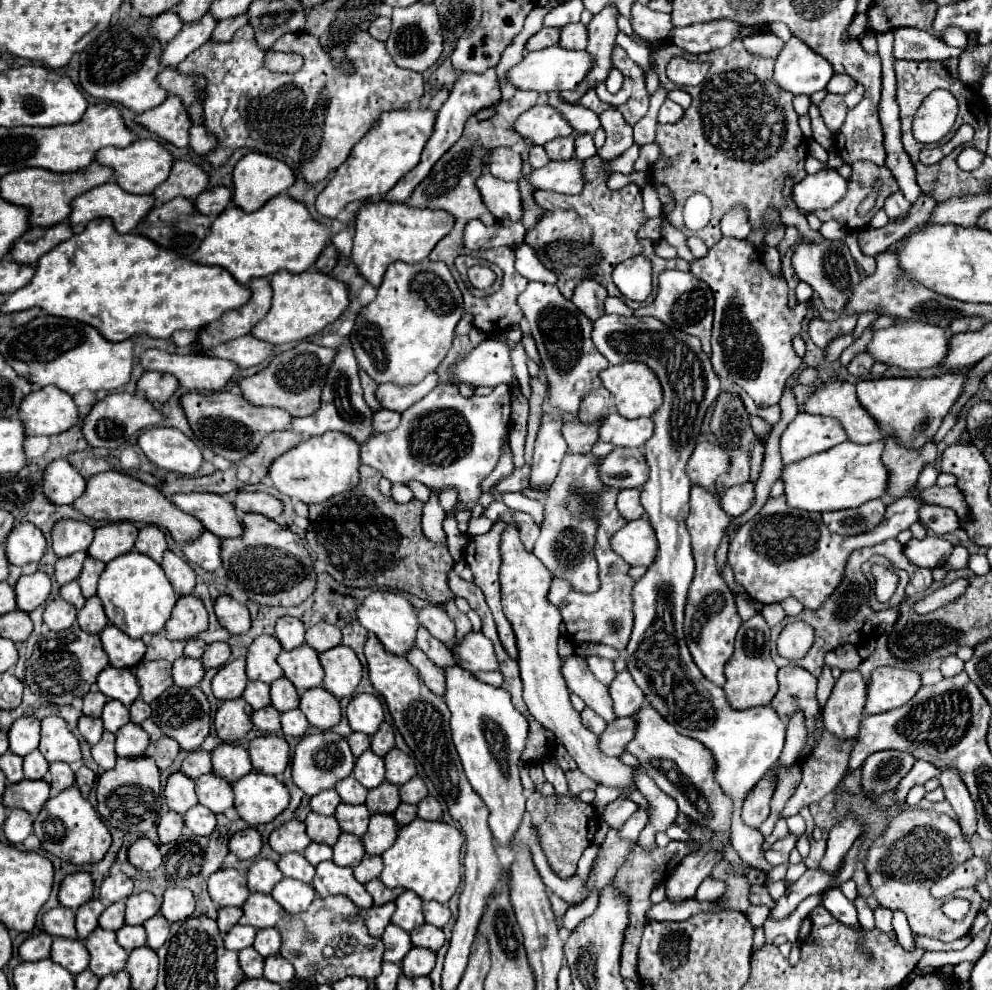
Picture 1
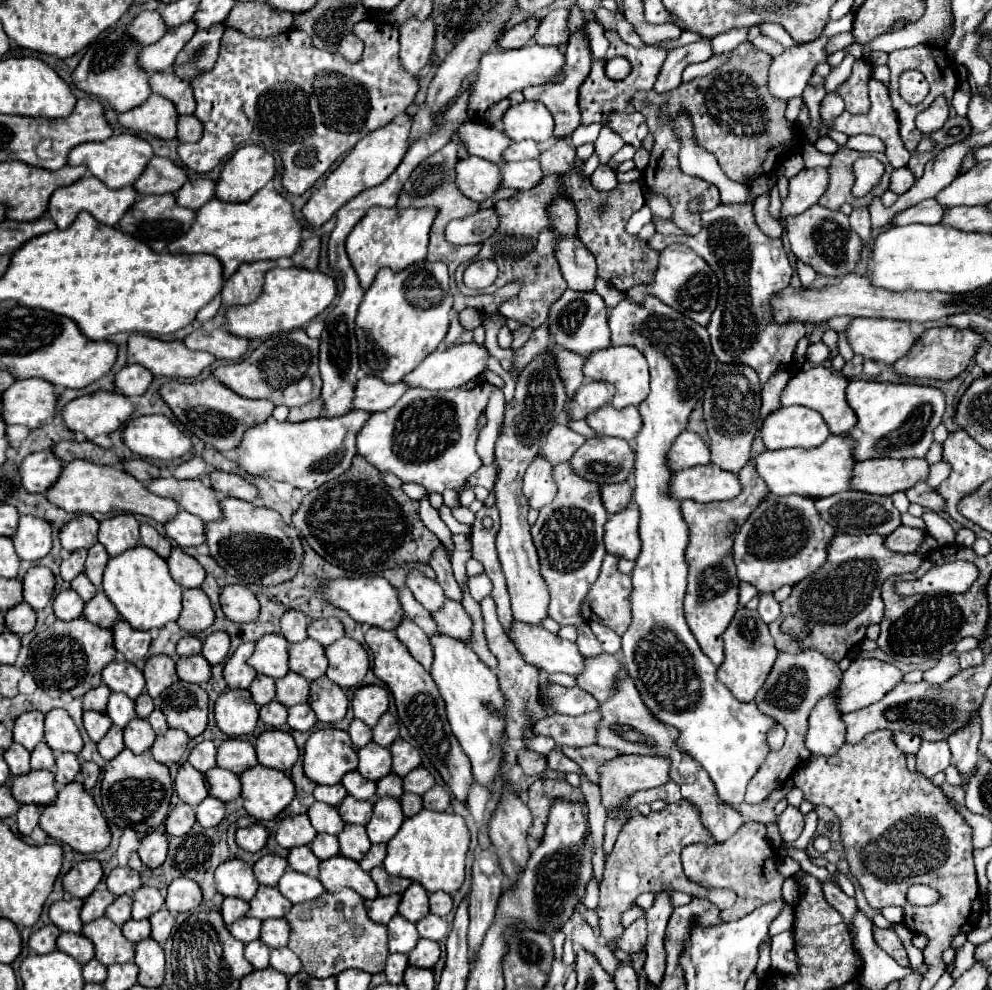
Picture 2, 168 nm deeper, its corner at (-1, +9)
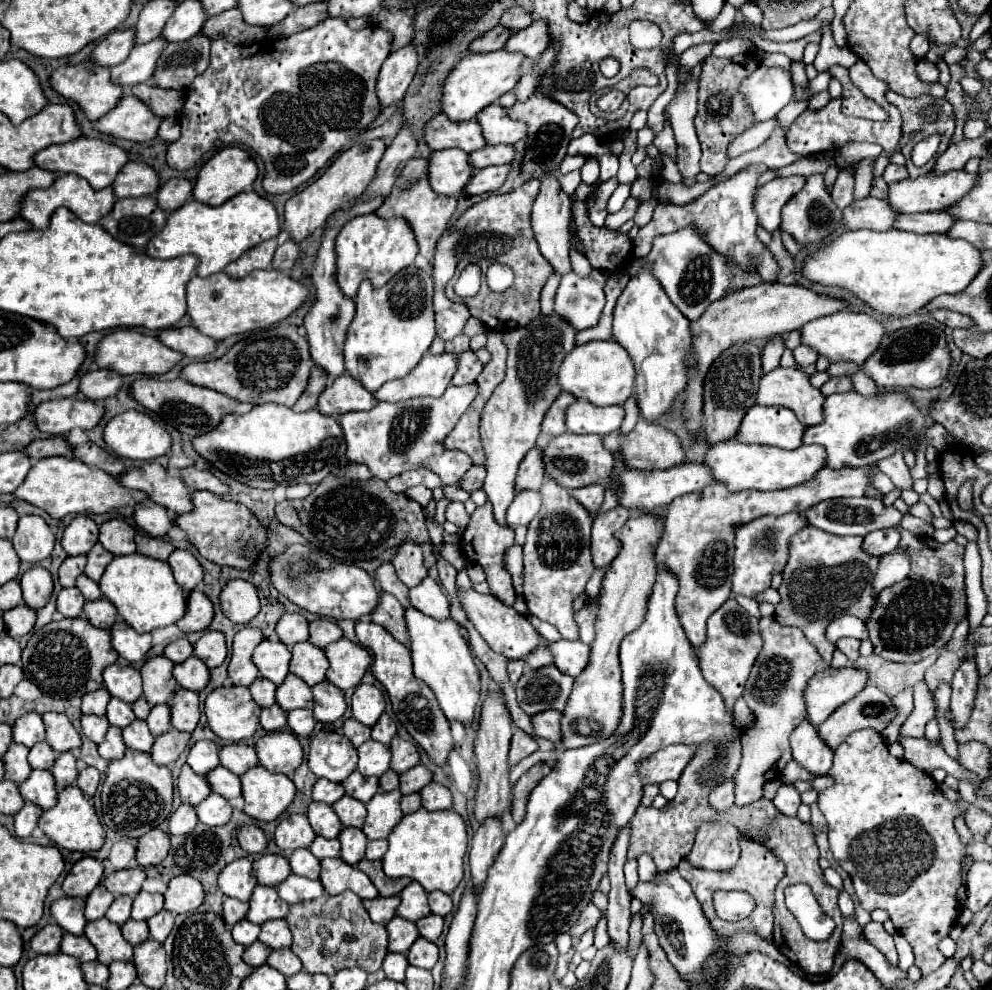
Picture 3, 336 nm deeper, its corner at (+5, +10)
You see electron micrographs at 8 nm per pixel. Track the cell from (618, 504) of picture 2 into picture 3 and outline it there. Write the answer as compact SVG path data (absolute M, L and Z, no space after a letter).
M589 485L589 487L581 487L581 489L573 489L571 495L573 499L577 499L589 513L595 513L601 503L603 503L603 485Z

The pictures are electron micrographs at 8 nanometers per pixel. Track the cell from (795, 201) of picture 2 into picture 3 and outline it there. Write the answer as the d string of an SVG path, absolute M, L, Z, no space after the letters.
M777 177L761 187L757 187L753 197L753 209L757 213L757 221L763 229L775 231L781 225L781 209L783 205L805 185L803 177Z

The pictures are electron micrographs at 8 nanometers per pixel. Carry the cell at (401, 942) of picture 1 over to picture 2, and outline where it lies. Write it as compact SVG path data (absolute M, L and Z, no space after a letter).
M399 914L391 918L391 922L387 924L387 932L389 932L389 950L413 950L419 940L415 924Z

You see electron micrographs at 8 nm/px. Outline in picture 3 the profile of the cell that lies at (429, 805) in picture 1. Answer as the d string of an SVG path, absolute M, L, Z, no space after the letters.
M429 783L421 791L423 807L427 811L441 811L441 809L451 809L451 791L439 783Z

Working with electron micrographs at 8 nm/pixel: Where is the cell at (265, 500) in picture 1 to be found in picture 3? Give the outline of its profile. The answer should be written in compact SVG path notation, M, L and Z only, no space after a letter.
M185 467L181 469L181 479L189 489L205 489L211 491L215 495L225 495L229 493L229 487L225 483L221 483L215 475L211 475L207 469L197 469L197 467Z

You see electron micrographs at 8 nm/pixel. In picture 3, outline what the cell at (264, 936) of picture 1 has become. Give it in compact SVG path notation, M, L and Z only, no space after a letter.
M277 919L277 921L267 921L261 925L261 935L259 941L269 945L271 949L283 949L283 947L291 947L291 931L287 927L285 919Z

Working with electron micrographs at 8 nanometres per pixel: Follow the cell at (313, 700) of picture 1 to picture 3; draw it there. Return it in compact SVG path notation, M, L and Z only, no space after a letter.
M321 681L319 685L315 685L315 687L313 687L313 697L315 697L313 713L315 713L315 719L317 719L317 721L333 723L333 721L337 721L337 719L345 713L345 709L347 709L343 691L337 689L337 687L335 687L333 683L329 683L329 681Z

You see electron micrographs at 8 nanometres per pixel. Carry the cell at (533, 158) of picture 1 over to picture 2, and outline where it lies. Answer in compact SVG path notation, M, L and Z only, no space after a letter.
M523 140L523 142L515 142L511 144L503 156L507 162L515 162L515 160L527 160L527 158L539 158L539 144L535 140Z

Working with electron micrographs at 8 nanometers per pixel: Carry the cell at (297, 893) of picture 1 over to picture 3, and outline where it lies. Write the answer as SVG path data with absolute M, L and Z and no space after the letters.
M289 875L289 879L285 879L279 887L279 897L293 905L293 903L301 903L301 901L311 901L311 899L319 899L325 889L319 881L313 881L313 879L305 879L305 877L297 877L297 875Z

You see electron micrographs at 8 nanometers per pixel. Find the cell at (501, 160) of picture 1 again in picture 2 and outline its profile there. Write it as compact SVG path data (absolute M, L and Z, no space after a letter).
M469 120L467 124L459 126L457 136L463 142L463 146L469 150L469 154L485 158L493 164L505 164L503 150L509 148L511 140L507 140L507 136L503 136L499 128Z

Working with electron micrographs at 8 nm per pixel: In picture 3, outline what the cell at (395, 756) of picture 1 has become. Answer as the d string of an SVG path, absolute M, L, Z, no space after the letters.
M395 737L391 741L391 753L393 753L391 769L395 773L403 773L419 763L419 747L415 743L401 739L401 737Z

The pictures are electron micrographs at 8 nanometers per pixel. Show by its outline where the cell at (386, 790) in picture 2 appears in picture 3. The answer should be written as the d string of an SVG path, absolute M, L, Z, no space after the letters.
M387 771L385 775L379 777L379 785L381 785L381 791L391 791L391 789L397 789L399 787L399 775L395 771Z

